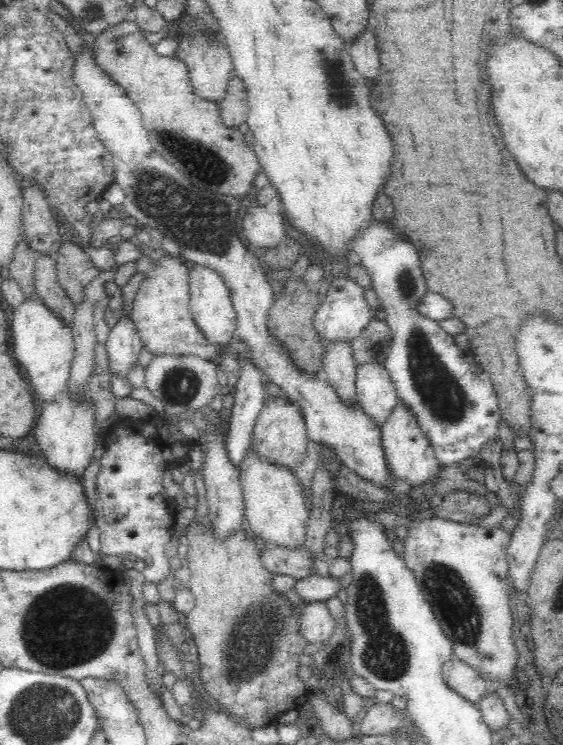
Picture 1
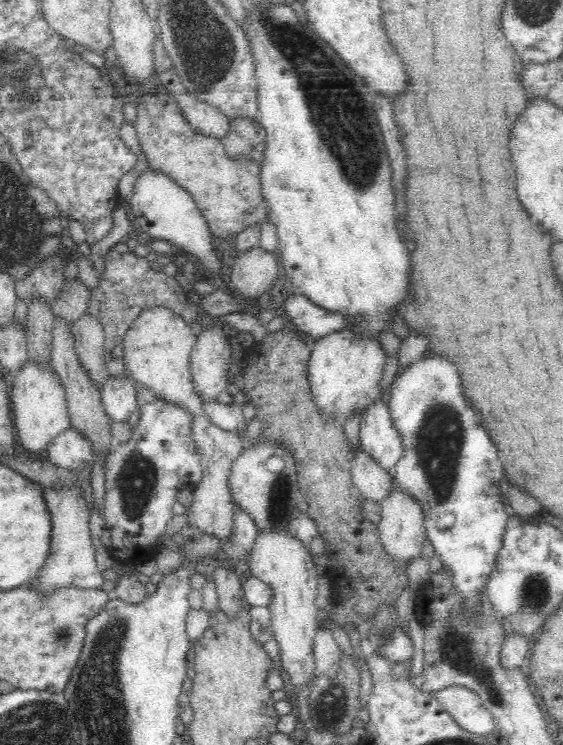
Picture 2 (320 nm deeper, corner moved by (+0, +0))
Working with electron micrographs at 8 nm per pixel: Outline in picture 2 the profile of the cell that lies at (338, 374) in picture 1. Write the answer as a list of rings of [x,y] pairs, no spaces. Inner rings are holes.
[[[362,448],[351,457],[351,482],[365,500],[381,505],[392,494],[392,473],[382,470]]]

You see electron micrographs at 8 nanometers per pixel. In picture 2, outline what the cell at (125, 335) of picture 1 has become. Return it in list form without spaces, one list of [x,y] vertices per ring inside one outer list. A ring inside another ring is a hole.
[[[126,372],[125,377],[109,377],[101,388],[101,401],[110,424],[126,423],[130,415],[137,410],[136,389],[138,384]]]

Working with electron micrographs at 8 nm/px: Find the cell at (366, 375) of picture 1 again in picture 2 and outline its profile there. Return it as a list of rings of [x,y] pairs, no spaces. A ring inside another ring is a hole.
[[[378,399],[363,412],[359,435],[362,451],[372,457],[382,470],[392,473],[401,459],[403,444],[390,419],[388,404]]]

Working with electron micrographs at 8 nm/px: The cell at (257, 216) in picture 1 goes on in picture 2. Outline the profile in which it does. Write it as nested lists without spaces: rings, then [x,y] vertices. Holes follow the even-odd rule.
[[[256,247],[236,256],[230,273],[233,295],[245,302],[256,302],[275,284],[278,254],[272,255]]]

